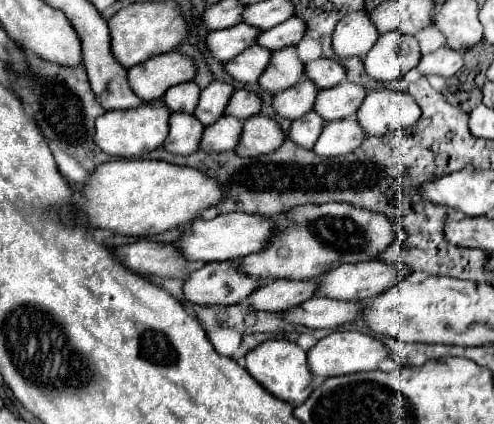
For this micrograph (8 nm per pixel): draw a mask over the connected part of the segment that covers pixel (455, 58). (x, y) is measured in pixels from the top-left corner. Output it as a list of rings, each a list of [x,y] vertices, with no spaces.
[[[441,47],[433,53],[427,53],[421,57],[417,69],[427,75],[427,73],[439,73],[445,77],[455,75],[463,67],[463,55],[459,51],[453,51],[451,47]]]

